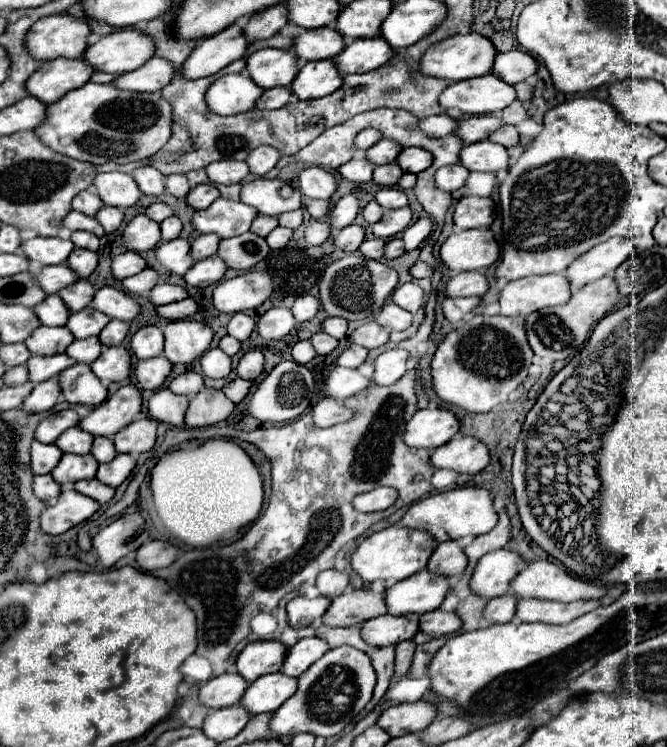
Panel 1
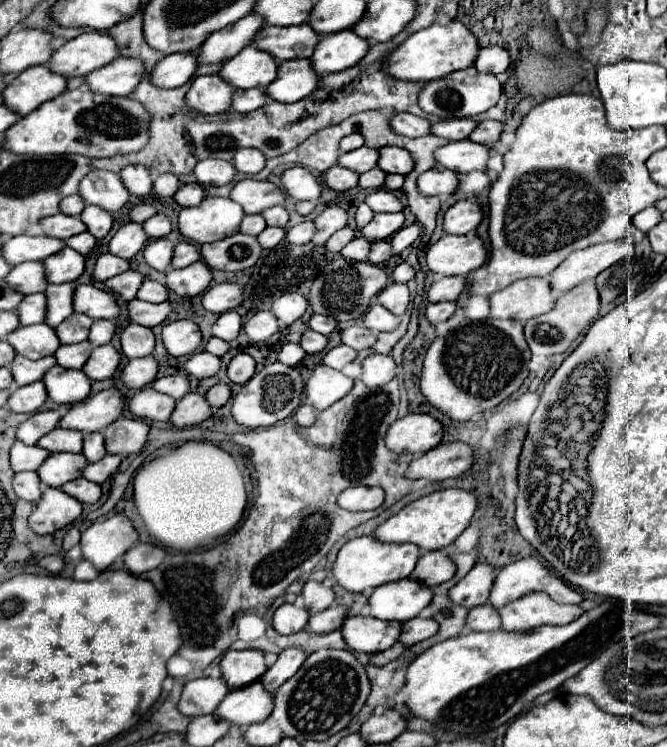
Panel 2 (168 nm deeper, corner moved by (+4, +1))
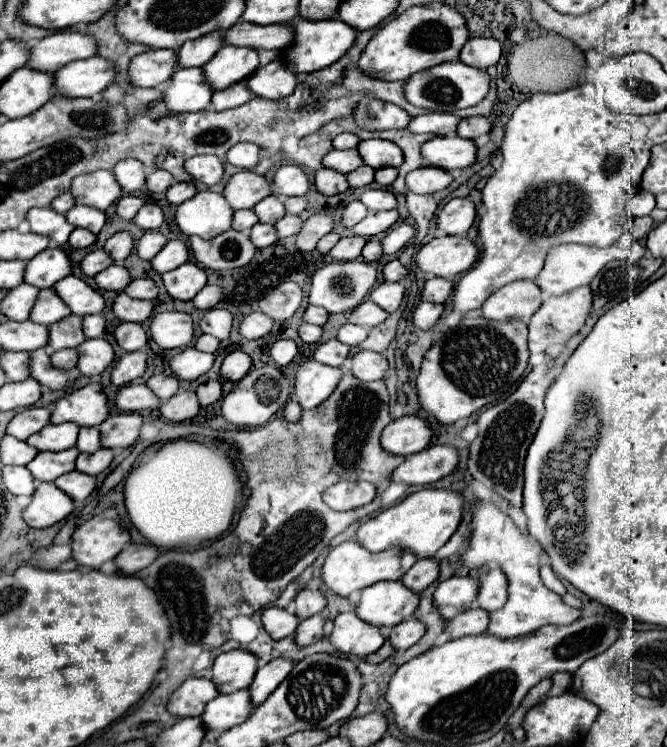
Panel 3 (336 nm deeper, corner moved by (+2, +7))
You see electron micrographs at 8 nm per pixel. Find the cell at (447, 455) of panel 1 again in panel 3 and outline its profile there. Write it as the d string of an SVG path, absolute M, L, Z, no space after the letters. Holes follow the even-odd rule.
M438 444L428 446L418 454L406 456L406 460L392 472L392 482L406 484L432 484L456 470L460 454L454 446Z

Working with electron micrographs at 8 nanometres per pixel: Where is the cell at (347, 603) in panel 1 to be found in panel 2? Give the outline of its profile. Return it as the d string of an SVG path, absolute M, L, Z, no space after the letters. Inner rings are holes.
M334 604L314 616L310 616L306 630L312 634L328 634L342 626L344 622L344 608L340 604Z

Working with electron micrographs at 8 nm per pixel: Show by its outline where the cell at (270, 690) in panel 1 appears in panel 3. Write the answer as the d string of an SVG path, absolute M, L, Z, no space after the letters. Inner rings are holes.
M238 690L232 694L218 694L208 702L204 714L200 716L208 730L228 730L246 722L254 712L250 692Z

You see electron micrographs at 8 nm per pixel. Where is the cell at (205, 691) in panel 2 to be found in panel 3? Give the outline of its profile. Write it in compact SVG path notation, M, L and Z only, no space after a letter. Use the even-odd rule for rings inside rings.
M188 678L168 702L168 712L174 716L202 716L206 704L218 696L218 690L208 678Z

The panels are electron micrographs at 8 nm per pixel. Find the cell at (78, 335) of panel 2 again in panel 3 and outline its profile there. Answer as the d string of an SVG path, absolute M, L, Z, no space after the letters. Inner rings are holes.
M76 314L66 316L64 320L52 324L48 330L50 330L50 346L54 350L76 348L86 340L86 336L82 332L82 318Z

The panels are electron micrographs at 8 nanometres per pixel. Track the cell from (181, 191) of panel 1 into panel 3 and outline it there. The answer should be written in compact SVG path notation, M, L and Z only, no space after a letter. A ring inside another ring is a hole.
M154 170L146 176L146 186L150 192L166 192L172 184L172 174L166 170Z

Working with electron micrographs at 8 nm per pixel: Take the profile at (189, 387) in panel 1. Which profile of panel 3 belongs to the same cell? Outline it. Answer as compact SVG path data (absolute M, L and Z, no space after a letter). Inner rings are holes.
M156 374L152 378L148 378L146 382L152 392L156 392L156 396L160 396L162 400L168 400L172 398L178 390L180 390L180 382L176 376L166 376L166 374Z

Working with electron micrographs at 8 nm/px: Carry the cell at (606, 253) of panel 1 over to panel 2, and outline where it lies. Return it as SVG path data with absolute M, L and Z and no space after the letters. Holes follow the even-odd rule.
M630 222L626 236L616 242L604 242L598 246L590 246L586 250L578 250L566 258L552 274L550 286L556 294L564 294L584 280L596 278L602 270L620 262L622 258L634 254L635 242L641 242L645 234Z

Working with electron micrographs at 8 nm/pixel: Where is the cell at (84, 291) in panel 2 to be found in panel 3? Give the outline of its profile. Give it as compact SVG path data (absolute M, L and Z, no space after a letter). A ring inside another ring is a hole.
M66 276L54 284L54 290L60 298L70 306L70 310L78 316L100 314L106 308L106 300L102 298L100 290L92 288L88 282L76 276Z

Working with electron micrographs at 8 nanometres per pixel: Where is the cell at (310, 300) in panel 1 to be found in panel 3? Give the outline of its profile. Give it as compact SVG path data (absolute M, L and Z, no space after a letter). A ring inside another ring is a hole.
M284 282L262 298L260 310L272 316L274 320L288 320L300 308L300 302L302 302L300 286L294 282Z

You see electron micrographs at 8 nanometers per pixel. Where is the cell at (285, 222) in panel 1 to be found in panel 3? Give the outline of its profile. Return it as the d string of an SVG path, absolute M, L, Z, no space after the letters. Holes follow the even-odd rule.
M268 196L266 200L258 202L254 206L254 212L258 216L260 222L266 222L266 224L276 224L278 220L282 220L286 216L286 208L282 204L282 200L278 196Z

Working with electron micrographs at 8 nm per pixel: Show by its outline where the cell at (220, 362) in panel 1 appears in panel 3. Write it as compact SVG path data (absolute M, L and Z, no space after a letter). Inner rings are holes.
M184 348L170 362L174 374L182 380L196 380L198 376L206 374L212 368L212 364L214 364L214 354L206 354L196 348Z

